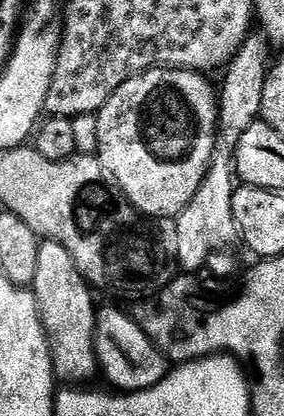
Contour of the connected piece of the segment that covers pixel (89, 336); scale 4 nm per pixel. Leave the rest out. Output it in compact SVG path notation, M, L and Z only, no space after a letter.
M41 242L38 253L38 273L34 284L36 306L40 309L40 319L44 323L44 332L52 349L52 370L59 382L64 385L88 385L95 375L101 374L100 362L96 356L96 313L98 303L92 300L93 288L87 279L78 273L78 265L74 265L74 257L62 249L62 245Z

